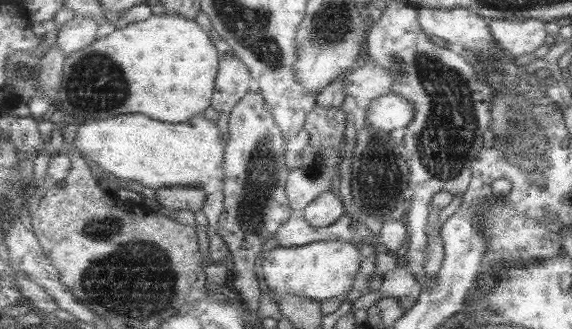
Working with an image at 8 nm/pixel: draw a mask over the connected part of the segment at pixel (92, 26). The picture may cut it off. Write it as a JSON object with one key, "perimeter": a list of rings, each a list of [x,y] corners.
{"perimeter":[[[76,16],[65,23],[57,34],[57,46],[65,52],[67,57],[77,51],[92,45],[98,39],[98,22],[84,16]]]}

